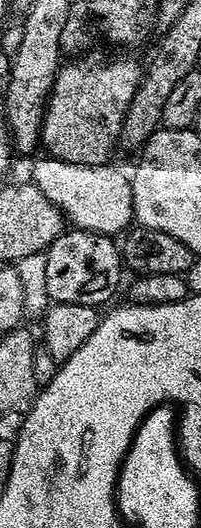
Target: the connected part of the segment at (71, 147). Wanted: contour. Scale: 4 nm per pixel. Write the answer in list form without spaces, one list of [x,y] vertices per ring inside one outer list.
[[[78,58],[75,62],[67,61],[65,65],[59,69],[58,75],[54,77],[54,87],[50,89],[50,99],[46,102],[46,114],[42,117],[42,136],[40,139],[40,146],[49,157],[59,158],[65,162],[72,164],[88,164],[89,166],[105,166],[111,161],[110,153],[114,150],[114,142],[119,141],[122,133],[122,125],[126,119],[128,108],[132,104],[132,100],[136,96],[138,86],[142,82],[142,75],[144,73],[143,67],[138,67],[138,62],[134,58],[114,58],[109,62],[106,58]]]

